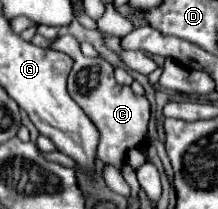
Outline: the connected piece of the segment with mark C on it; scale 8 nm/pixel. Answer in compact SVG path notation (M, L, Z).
M74 52L74 66L68 76L68 94L72 100L90 116L90 120L100 130L98 158L104 164L112 164L122 170L126 154L132 148L142 148L148 140L148 120L150 104L144 96L134 96L130 86L120 86L114 80L114 68L102 58L86 58L82 52Z

